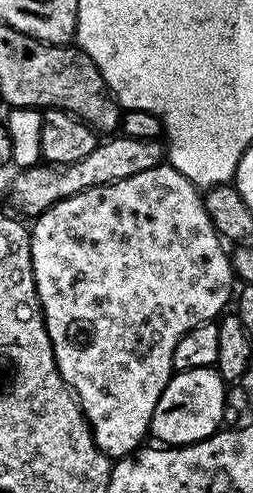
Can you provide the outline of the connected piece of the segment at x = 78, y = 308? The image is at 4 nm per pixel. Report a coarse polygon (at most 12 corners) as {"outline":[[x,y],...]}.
{"outline":[[162,163],[37,214],[59,375],[111,459],[235,293]]}

